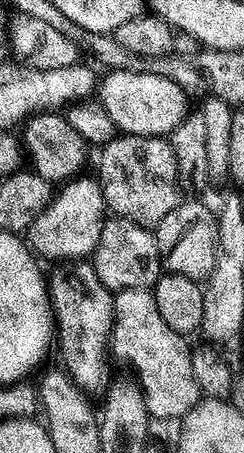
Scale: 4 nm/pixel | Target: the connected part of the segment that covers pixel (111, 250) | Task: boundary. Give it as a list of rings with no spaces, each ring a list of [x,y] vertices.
[[[106,219],[99,242],[91,257],[93,273],[114,293],[128,288],[149,288],[162,275],[161,256],[157,252],[157,237],[150,229],[130,220]]]

